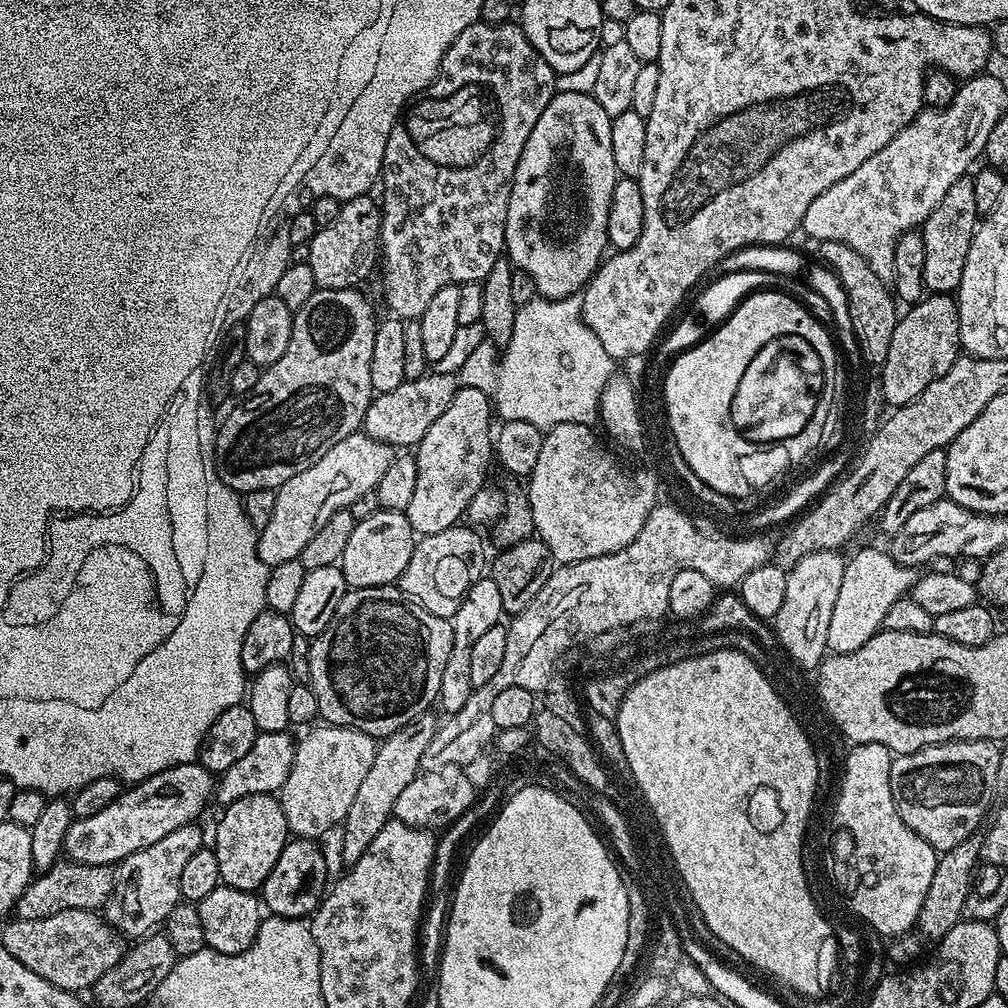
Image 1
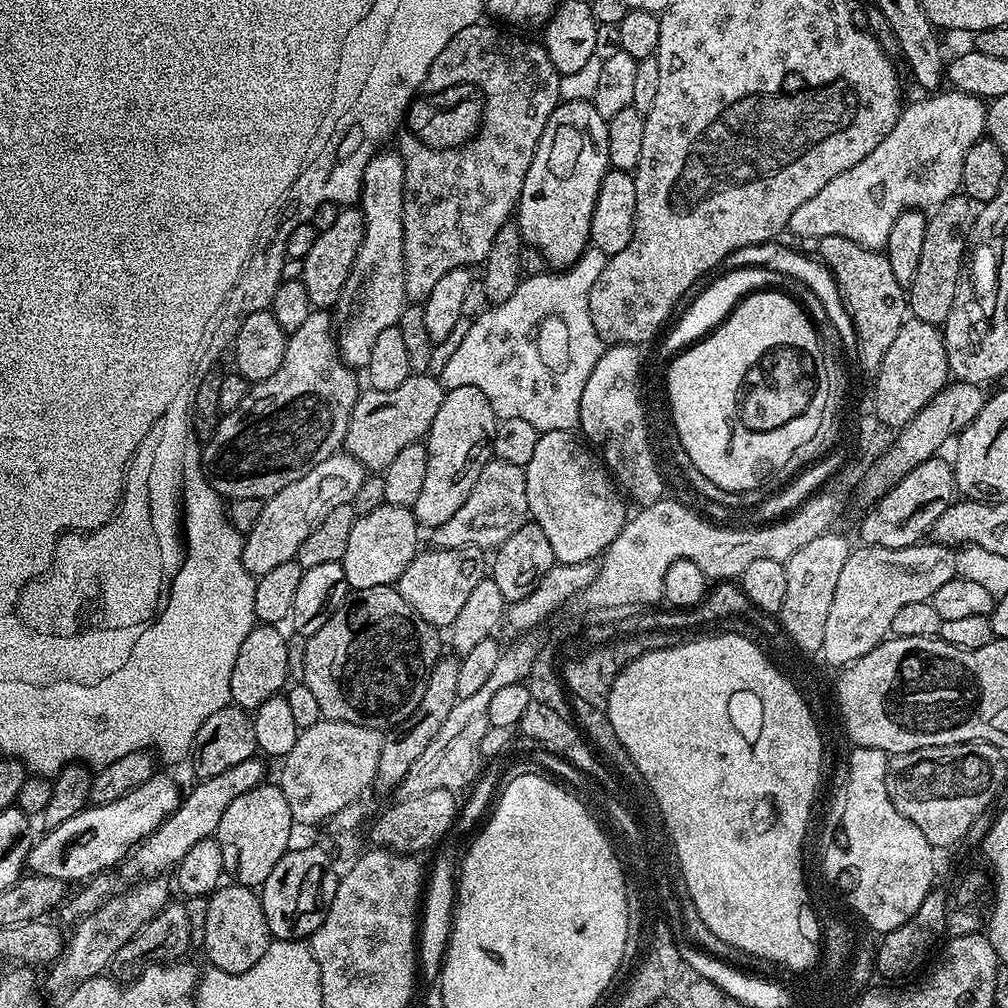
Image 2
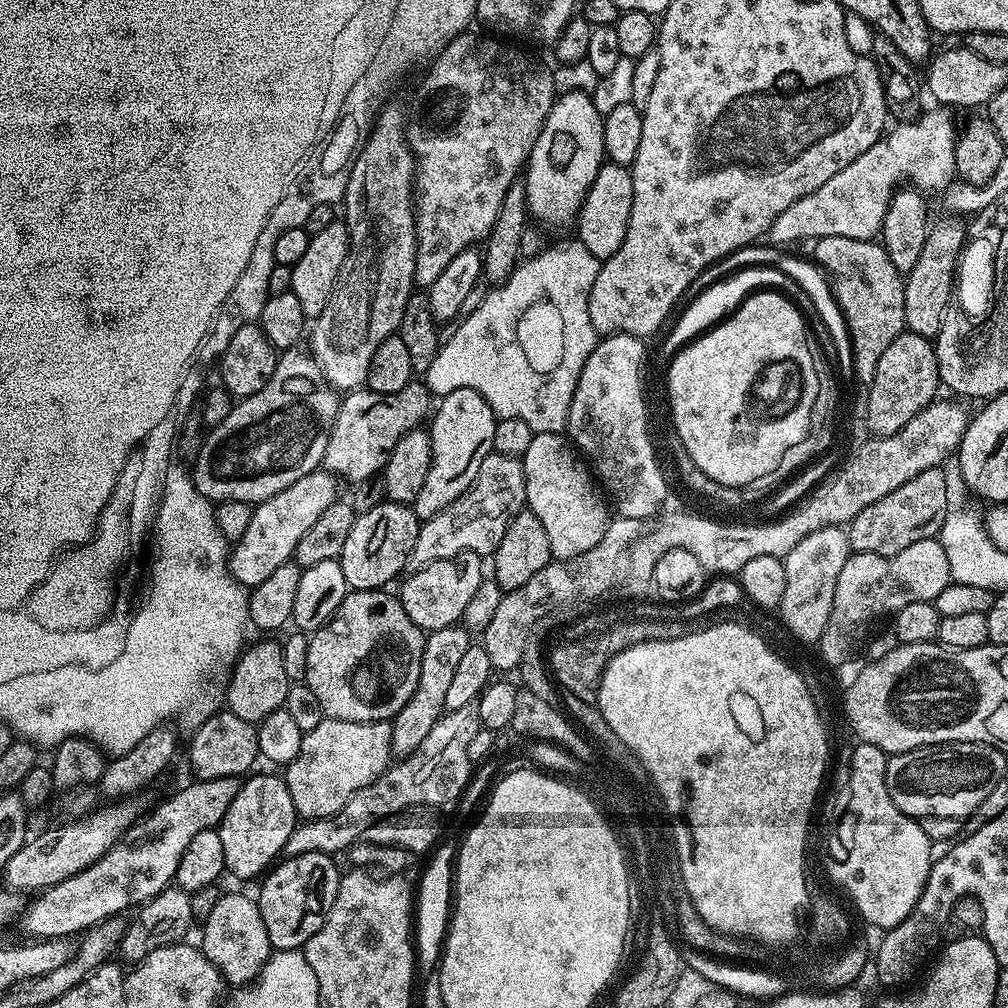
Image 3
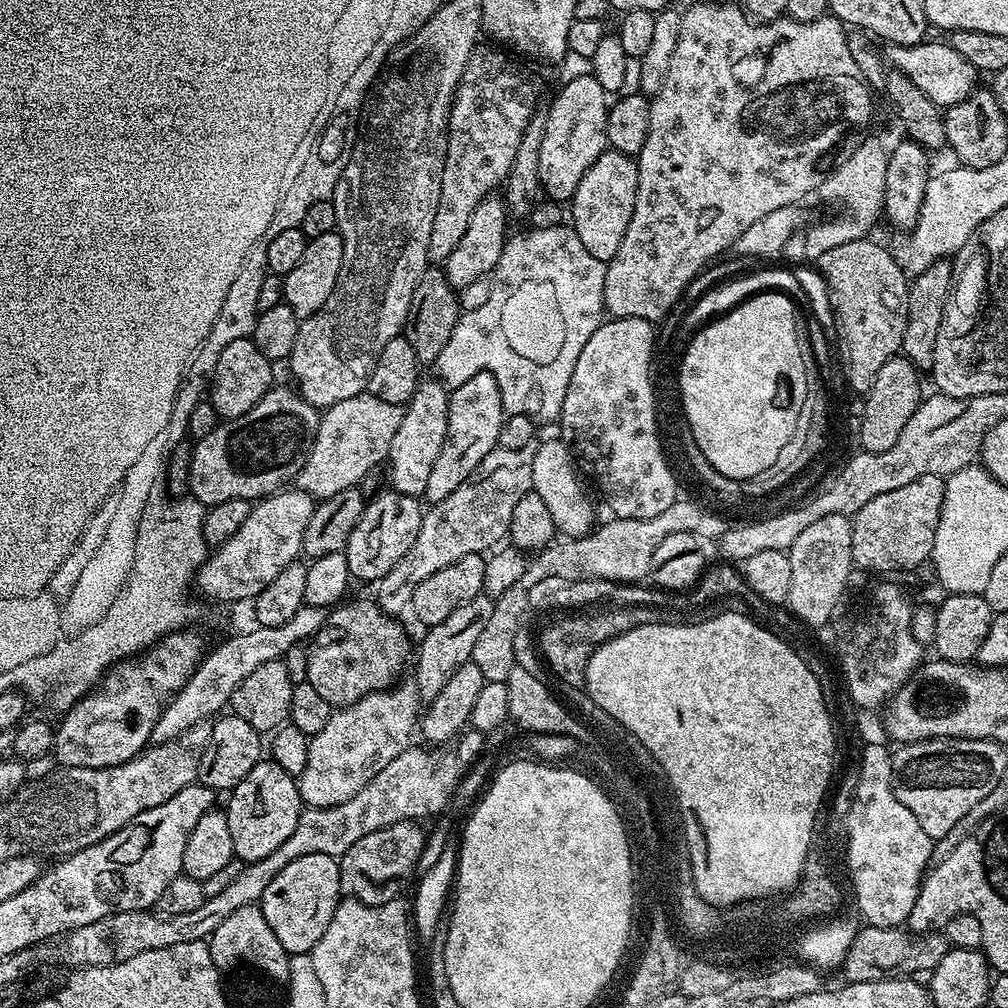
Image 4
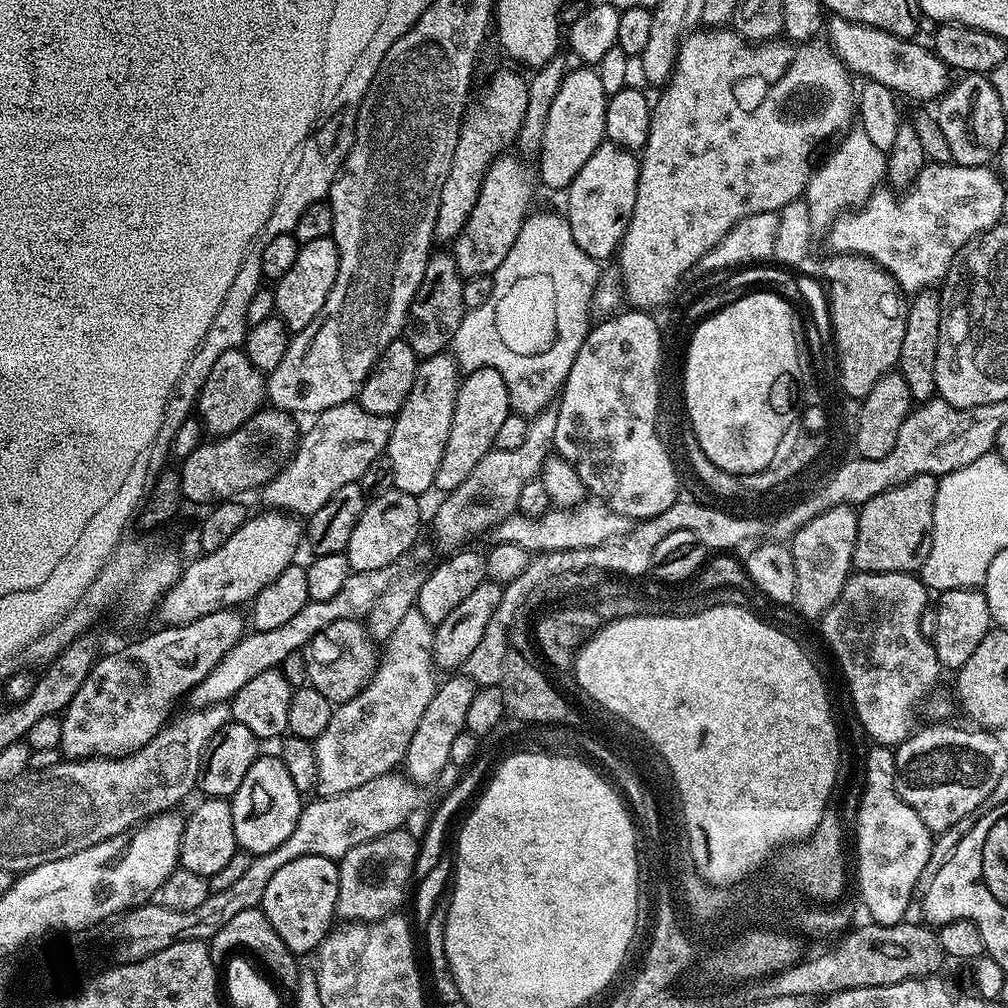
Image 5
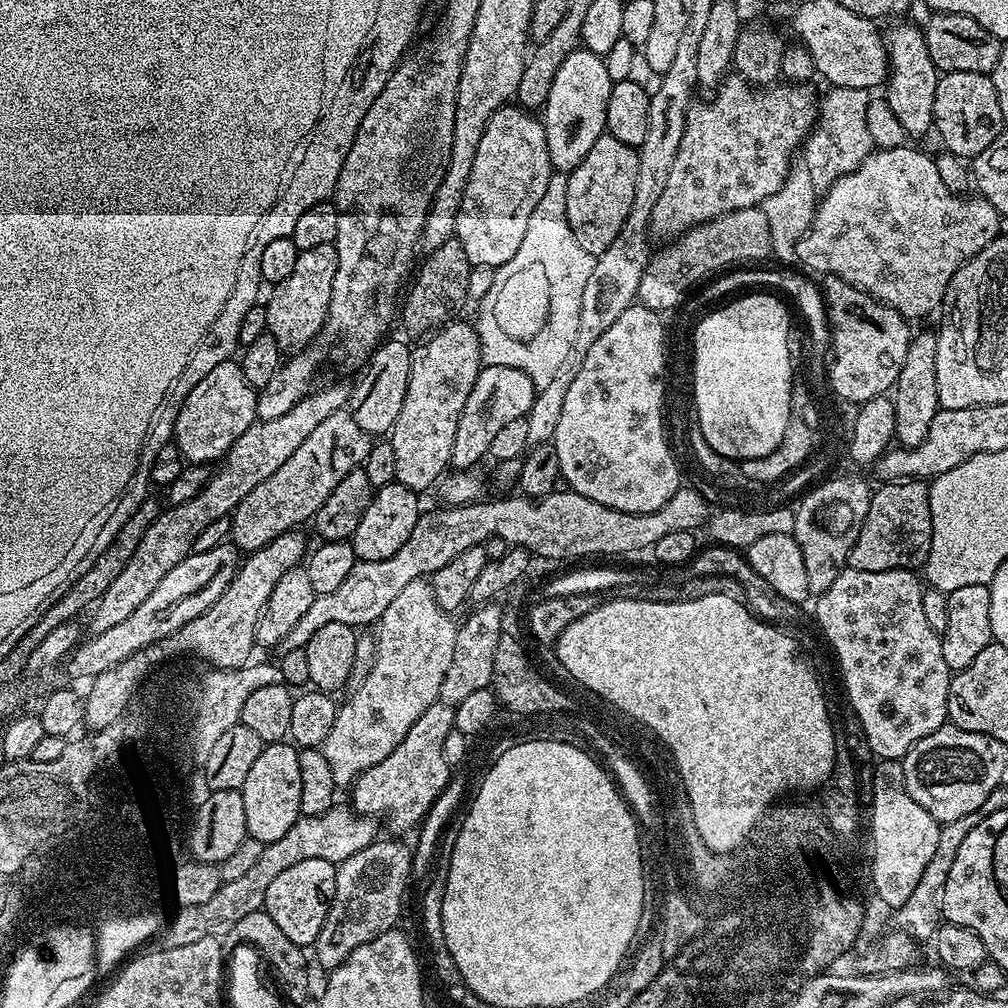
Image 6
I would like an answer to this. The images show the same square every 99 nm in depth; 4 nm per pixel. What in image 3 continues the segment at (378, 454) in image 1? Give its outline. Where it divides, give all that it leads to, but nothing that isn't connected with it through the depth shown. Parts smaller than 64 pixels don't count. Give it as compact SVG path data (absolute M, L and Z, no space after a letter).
M317 470L298 478L294 486L286 486L278 494L266 498L252 509L246 534L234 544L230 552L230 571L237 583L251 590L263 582L278 566L293 559L302 534L314 526L314 521L338 498L337 477L327 470Z

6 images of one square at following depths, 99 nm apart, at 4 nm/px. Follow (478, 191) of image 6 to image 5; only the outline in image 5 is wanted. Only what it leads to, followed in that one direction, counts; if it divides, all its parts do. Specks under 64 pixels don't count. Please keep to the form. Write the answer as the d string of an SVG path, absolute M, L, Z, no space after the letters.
M501 154L492 161L480 187L478 202L474 202L466 226L454 241L457 268L464 278L491 277L502 266L502 258L510 254L510 246L514 246L518 230L522 230L522 222L533 207L532 191L538 188L533 169L531 172L518 157L508 155Z

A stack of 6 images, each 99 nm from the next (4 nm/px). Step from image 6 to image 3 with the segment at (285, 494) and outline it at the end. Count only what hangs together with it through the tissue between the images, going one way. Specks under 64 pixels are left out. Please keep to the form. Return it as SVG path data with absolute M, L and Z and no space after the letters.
M423 382L410 383L394 394L378 394L367 388L349 391L341 399L335 416L323 467L339 479L346 478L354 484L377 475L390 458L394 446L398 446L398 438L412 428L423 425L433 404L428 385Z

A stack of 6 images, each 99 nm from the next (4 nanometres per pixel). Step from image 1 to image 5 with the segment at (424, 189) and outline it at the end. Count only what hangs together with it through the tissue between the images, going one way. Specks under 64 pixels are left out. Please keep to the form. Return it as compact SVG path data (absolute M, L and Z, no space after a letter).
M500 72L493 78L484 94L476 117L465 119L458 138L458 150L454 150L454 162L450 166L450 174L446 174L446 182L442 184L442 198L438 202L438 218L436 219L435 239L455 241L470 218L470 210L474 210L474 202L478 202L480 187L492 161L505 151L508 143L515 141L520 135L522 117L526 114L526 94L528 81L516 72Z

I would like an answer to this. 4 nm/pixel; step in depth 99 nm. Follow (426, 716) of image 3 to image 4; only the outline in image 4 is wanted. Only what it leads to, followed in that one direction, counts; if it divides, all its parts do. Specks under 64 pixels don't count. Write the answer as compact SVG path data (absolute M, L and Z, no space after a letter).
M481 594L466 602L466 606L458 606L454 614L449 614L443 622L433 624L425 631L428 633L420 640L420 661L416 664L414 677L420 689L421 701L438 698L438 693L446 687L446 682L453 676L454 670L471 661L474 642L478 642L478 634L482 634L482 630L490 623L490 614L494 614L493 597Z

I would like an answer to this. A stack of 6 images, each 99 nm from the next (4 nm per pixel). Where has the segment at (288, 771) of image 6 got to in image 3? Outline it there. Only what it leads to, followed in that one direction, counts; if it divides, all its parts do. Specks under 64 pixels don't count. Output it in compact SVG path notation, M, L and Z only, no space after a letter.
M249 775L241 783L234 802L230 802L226 814L218 825L222 838L224 867L240 880L248 880L251 876L259 877L267 873L273 861L283 853L286 842L298 823L294 802L290 802L290 790L283 775L256 775Z

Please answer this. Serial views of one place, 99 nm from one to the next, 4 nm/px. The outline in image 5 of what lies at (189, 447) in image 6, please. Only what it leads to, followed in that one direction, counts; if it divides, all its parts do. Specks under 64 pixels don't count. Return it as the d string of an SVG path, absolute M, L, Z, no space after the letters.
M240 348L228 349L213 359L213 369L200 388L195 411L203 431L209 437L229 436L243 426L266 404L266 376L250 362L250 358Z

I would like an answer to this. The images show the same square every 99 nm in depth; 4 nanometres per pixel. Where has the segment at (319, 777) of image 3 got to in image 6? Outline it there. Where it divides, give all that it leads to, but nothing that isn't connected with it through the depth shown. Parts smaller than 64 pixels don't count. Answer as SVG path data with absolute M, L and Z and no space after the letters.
M427 579L410 582L410 586L406 586L406 590L402 590L402 594L398 594L398 598L394 598L394 602L390 602L390 606L386 606L386 610L381 614L378 621L380 633L376 632L374 636L377 646L377 661L374 663L374 670L367 675L362 690L353 696L348 696L345 699L345 704L341 703L337 707L334 726L331 727L330 734L326 735L326 740L322 745L326 763L334 773L334 782L338 786L351 786L362 773L370 770L370 766L378 766L378 762L383 762L384 759L390 758L390 754L394 754L398 742L402 742L402 738L406 738L406 734L410 734L410 726L414 726L414 722L418 722L418 718L422 718L422 714L426 714L426 710L430 710L430 706L439 701L440 691L442 690L442 678L446 678L446 670L450 667L450 658L454 658L454 642L456 641L457 625L455 623L452 624L452 620L453 617L449 613L444 612L442 606L438 606L438 602L434 598L432 585Z

